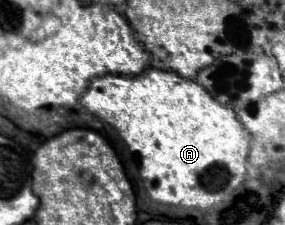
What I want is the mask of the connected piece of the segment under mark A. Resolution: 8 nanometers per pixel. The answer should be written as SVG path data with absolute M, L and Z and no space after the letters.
M147 69L135 77L103 75L93 77L81 103L87 111L117 129L127 147L139 157L139 175L151 199L177 207L209 209L235 191L247 175L251 133L241 125L231 107L213 99L205 87L165 69Z

